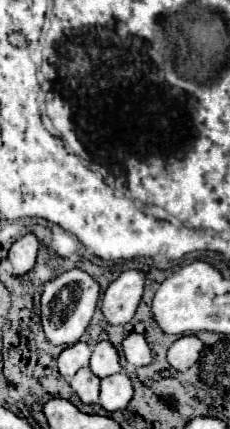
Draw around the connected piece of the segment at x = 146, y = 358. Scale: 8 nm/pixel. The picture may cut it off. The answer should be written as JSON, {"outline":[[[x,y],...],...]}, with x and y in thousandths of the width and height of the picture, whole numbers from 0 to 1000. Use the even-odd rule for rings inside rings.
{"outline":[[[596,774],[561,779],[535,793],[535,821],[543,821],[543,839],[578,853],[639,853],[665,844],[665,821],[630,779],[596,779]]]}

